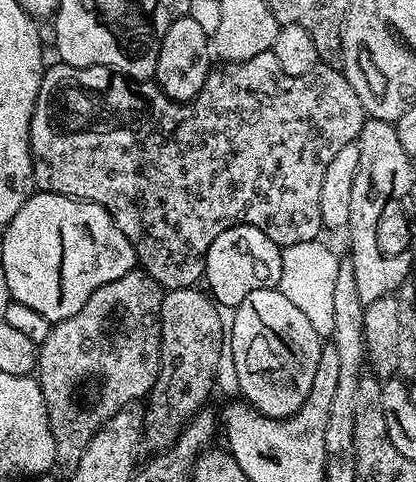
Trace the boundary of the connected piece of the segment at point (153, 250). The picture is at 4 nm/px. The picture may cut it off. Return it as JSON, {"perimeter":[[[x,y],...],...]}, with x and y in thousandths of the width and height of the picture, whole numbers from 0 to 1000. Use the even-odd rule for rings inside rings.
{"perimeter":[[[656,104],[615,110],[615,118],[596,127],[536,129],[524,135],[534,139],[517,137],[490,168],[490,185],[481,185],[476,199],[454,214],[406,205],[380,183],[377,170],[305,164],[300,156],[286,156],[262,139],[175,139],[147,127],[132,133],[132,139],[113,137],[103,145],[96,193],[77,226],[72,324],[82,344],[84,390],[91,396],[161,405],[166,413],[204,413],[212,421],[248,429],[288,483],[308,492],[339,560],[365,573],[389,598],[411,604],[469,593],[488,577],[500,508],[510,508],[510,500],[519,500],[519,492],[529,492],[529,483],[538,483],[538,475],[550,471],[579,463],[606,467],[644,483],[644,492],[654,492],[654,500],[675,515],[712,508],[721,500],[764,496],[779,479],[769,442],[769,390],[779,386],[779,359],[788,353],[798,326],[808,326],[808,317],[817,317],[827,301],[858,290],[885,245],[865,201],[856,201],[856,185],[846,185],[815,141],[767,135],[728,156],[695,156],[683,151],[683,143],[673,143],[673,127],[663,127]]]}

